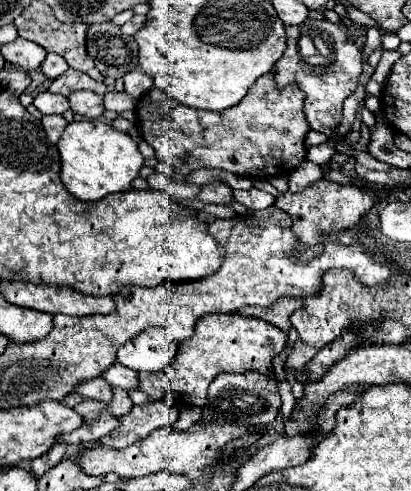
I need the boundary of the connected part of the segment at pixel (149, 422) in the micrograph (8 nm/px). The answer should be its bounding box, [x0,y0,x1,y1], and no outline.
[99,400,179,448]

